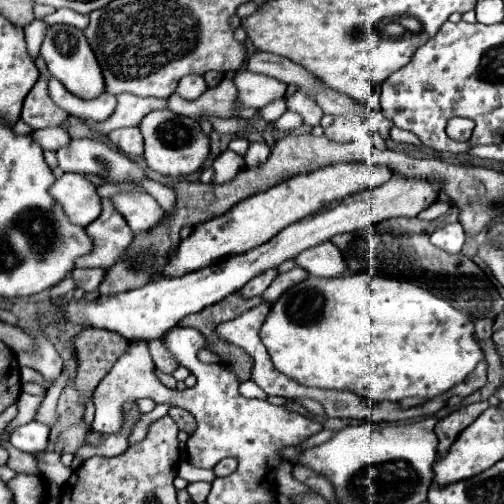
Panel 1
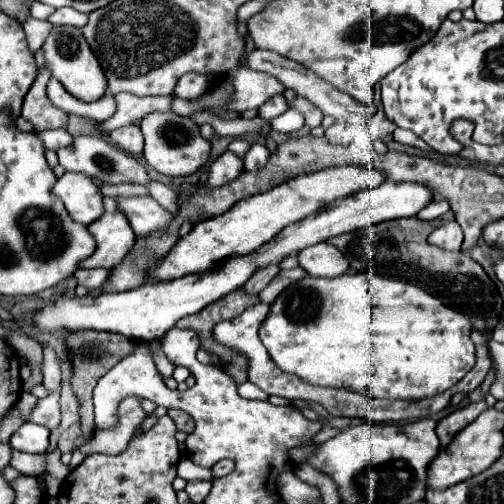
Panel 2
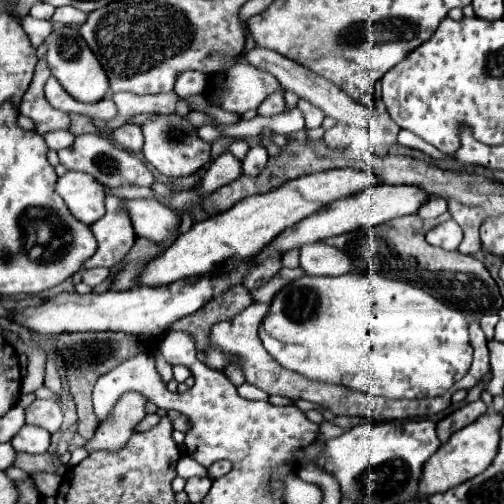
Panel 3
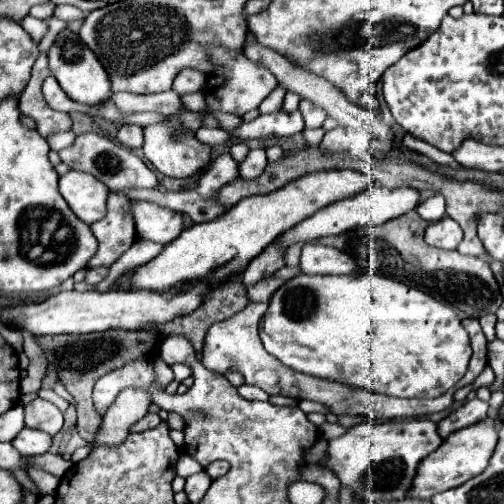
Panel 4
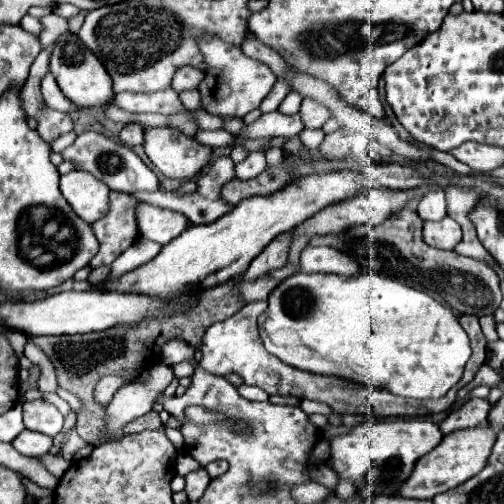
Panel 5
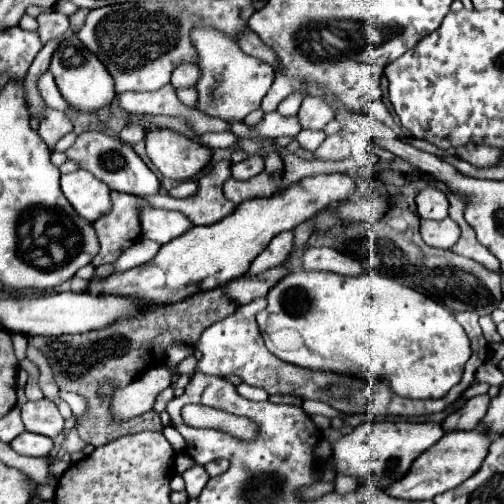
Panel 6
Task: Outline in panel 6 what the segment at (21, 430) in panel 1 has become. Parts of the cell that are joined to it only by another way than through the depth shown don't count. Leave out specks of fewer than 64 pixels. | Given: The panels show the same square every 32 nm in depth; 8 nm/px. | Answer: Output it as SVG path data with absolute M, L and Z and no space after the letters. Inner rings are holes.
M22 432L18 438L10 442L10 446L14 452L22 456L48 456L48 452L52 450L52 440L48 436Z

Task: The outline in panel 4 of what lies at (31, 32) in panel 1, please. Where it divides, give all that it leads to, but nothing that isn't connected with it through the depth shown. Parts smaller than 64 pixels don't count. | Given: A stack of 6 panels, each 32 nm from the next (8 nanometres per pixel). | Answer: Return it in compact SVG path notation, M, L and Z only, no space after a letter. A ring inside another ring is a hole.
M26 16L26 18L22 18L20 24L36 42L40 42L40 38L46 34L46 22L44 20L36 20L32 16Z

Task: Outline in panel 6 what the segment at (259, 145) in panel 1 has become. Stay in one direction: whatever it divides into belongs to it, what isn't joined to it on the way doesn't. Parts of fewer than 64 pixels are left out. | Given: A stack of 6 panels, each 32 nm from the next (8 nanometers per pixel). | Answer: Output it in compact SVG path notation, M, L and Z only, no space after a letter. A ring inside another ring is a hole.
M250 156L242 162L234 162L230 170L232 170L232 178L248 180L248 178L252 178L264 170L264 158L262 156Z

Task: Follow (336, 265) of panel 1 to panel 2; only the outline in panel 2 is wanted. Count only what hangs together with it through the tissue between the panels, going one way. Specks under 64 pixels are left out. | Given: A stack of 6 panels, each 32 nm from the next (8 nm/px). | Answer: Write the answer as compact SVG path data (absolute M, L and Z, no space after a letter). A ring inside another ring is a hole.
M326 242L304 248L298 254L298 262L310 276L332 278L332 276L342 276L348 270L346 256L336 246L330 246Z

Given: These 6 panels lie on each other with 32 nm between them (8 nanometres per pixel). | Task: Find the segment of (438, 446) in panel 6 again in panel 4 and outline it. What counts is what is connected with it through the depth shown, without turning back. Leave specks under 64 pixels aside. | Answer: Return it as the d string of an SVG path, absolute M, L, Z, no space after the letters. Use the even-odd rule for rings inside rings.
M492 418L482 420L480 424L474 424L472 428L452 432L430 456L426 456L420 462L416 476L412 478L412 488L408 488L408 496L432 498L438 492L446 492L450 488L456 488L456 486L464 484L466 480L470 480L472 476L480 474L488 466L488 460L492 458L496 440L498 440L498 428Z

